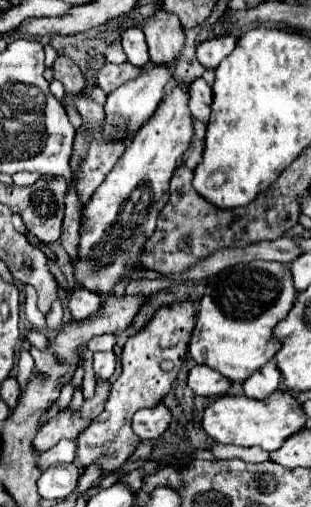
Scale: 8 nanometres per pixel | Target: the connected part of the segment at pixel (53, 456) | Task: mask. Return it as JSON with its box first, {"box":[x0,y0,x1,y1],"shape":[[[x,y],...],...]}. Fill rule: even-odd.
{"box":[38,440,76,470],"shape":[[[60,440],[54,448],[40,454],[38,466],[40,466],[40,470],[46,470],[48,466],[52,466],[56,462],[72,462],[74,454],[76,454],[76,442],[74,440]]]}

